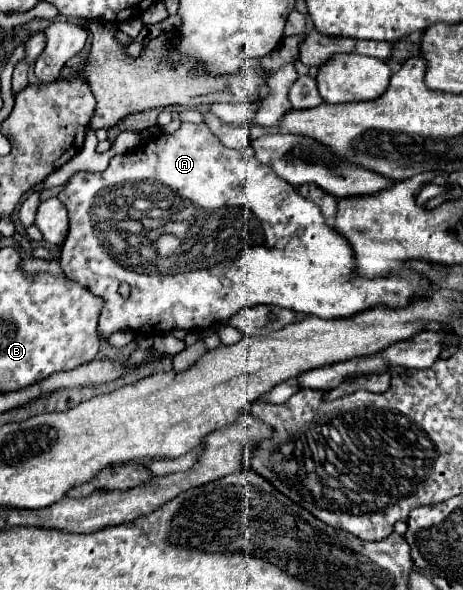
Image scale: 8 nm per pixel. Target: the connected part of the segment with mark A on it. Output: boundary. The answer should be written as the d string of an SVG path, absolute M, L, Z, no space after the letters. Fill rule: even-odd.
M183 123L175 133L159 133L159 135L151 135L149 141L143 141L137 149L129 151L129 153L121 153L121 155L113 155L109 161L109 167L101 173L89 173L89 171L79 171L75 173L61 189L61 193L57 195L57 199L67 207L69 211L69 233L65 237L63 249L61 249L61 257L59 263L65 271L65 277L73 283L79 283L83 287L87 287L91 293L99 295L105 299L105 307L103 313L99 317L99 325L97 325L97 335L99 339L107 339L111 333L115 331L135 331L135 333L169 333L175 329L185 329L185 331L205 331L217 323L227 321L233 313L237 313L239 309L245 307L253 307L259 303L271 303L271 305L279 305L279 307L287 307L305 315L317 315L323 319L337 319L337 317L349 317L357 311L375 307L375 305L387 305L387 307L405 307L409 303L409 299L423 295L425 289L421 287L421 275L413 273L409 279L405 279L405 271L397 273L397 275L387 275L387 277L379 277L379 279L355 279L353 277L353 269L355 269L355 261L351 255L351 247L349 243L335 233L335 229L331 229L331 225L325 221L325 217L321 215L319 207L313 201L307 201L305 197L301 197L299 193L295 193L295 187L287 181L283 181L281 177L277 177L273 173L273 169L269 165L261 165L257 159L249 159L243 157L239 151L235 149L227 149L223 147L207 129L205 123ZM167 223L189 223L189 235L173 239L163 237L161 233L165 233L165 225ZM127 283L129 285L129 297L123 297L119 293L119 285Z

